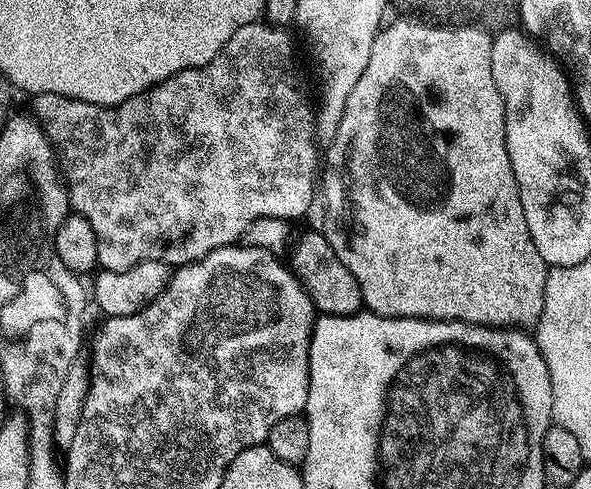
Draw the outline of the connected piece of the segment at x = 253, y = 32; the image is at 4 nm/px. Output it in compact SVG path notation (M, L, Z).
M257 19L246 23L242 27L238 27L238 31L234 31L234 35L230 35L230 39L226 43L226 47L222 47L222 51L216 55L212 61L205 61L202 67L196 69L187 69L186 71L178 71L170 79L166 79L157 85L151 85L146 91L142 91L138 95L134 95L130 99L126 99L120 105L95 105L94 103L86 103L78 99L70 99L62 95L54 95L53 93L41 93L35 98L38 119L44 126L45 132L51 138L53 146L58 150L59 156L62 158L63 168L66 170L66 181L68 186L68 199L71 208L79 213L81 217L89 220L90 227L94 227L94 235L98 239L98 265L101 270L109 269L110 271L126 271L130 267L134 267L140 261L161 261L163 265L169 267L179 267L189 265L195 261L200 261L206 255L210 255L216 249L221 249L223 245L237 244L243 238L246 227L250 227L250 223L254 223L254 219L266 219L267 217L277 217L286 222L291 222L292 217L300 217L312 205L312 200L318 197L318 170L322 165L322 149L316 146L318 142L317 132L317 110L314 108L314 97L312 105L312 97L308 94L308 89L304 86L304 77L300 74L300 65L296 62L296 45L292 42L292 37L288 34L287 28L270 25L263 20Z

